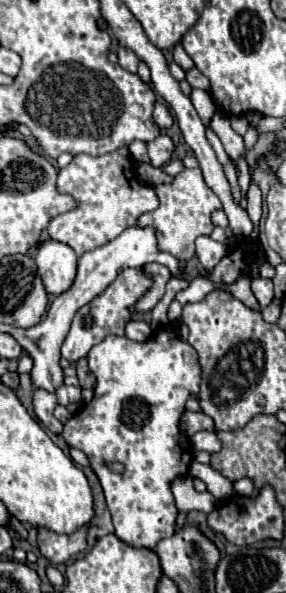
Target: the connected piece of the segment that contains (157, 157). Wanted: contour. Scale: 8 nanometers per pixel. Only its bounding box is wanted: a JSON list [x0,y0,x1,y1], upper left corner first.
[148,133,174,168]

